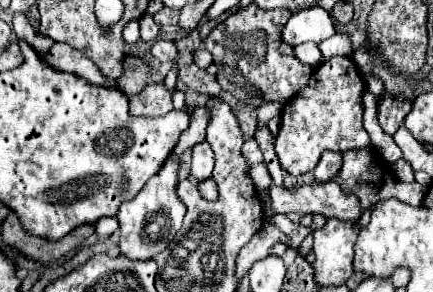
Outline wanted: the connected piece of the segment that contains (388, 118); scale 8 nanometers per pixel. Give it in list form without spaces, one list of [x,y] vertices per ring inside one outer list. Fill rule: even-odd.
[[[385,93],[383,99],[381,99],[381,103],[379,103],[379,109],[377,109],[377,119],[379,119],[381,129],[387,135],[393,135],[399,129],[399,125],[405,121],[405,117],[407,117],[409,111],[411,111],[411,103],[409,101],[391,99]]]

